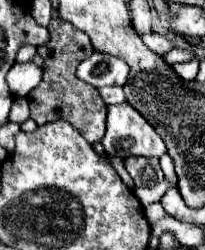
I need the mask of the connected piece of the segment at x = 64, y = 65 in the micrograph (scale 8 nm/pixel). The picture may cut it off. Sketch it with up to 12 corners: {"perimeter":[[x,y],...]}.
{"perimeter":[[62,18],[38,48],[44,78],[28,94],[32,120],[66,120],[90,144],[106,104],[76,76],[92,42]]}

